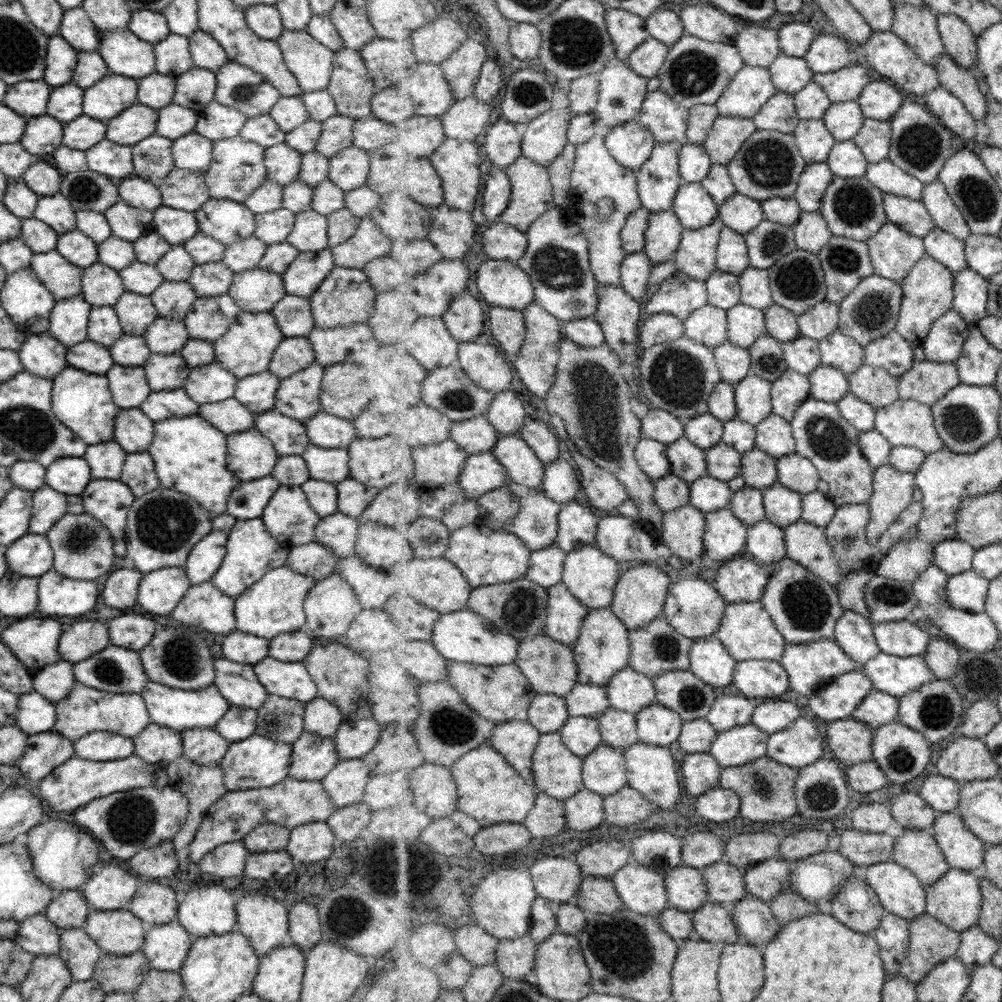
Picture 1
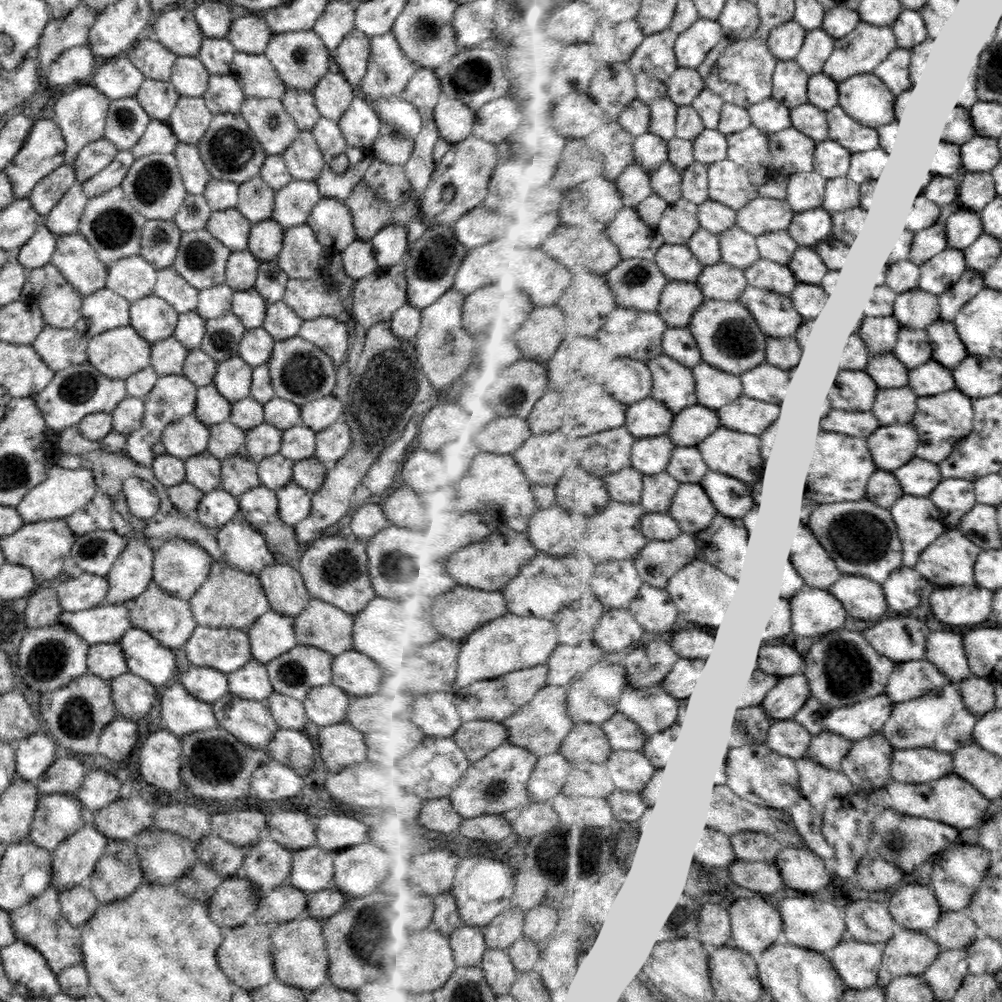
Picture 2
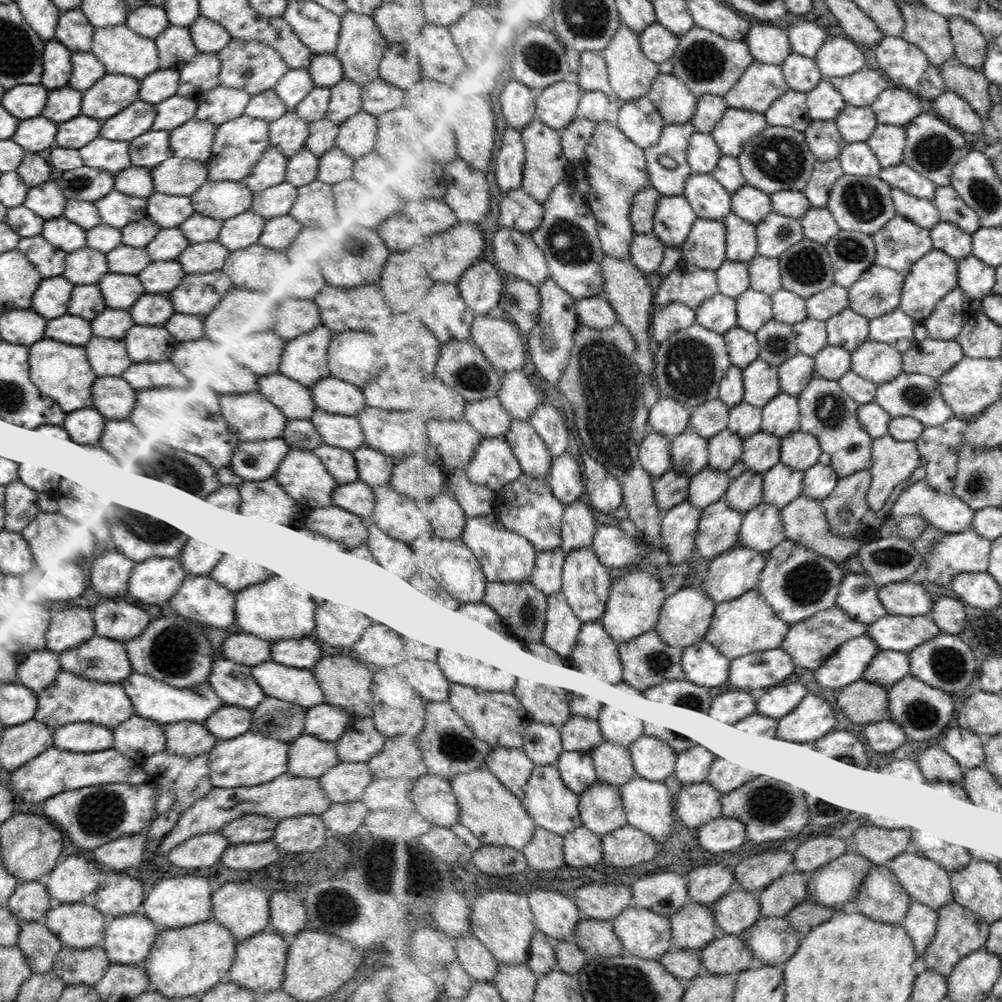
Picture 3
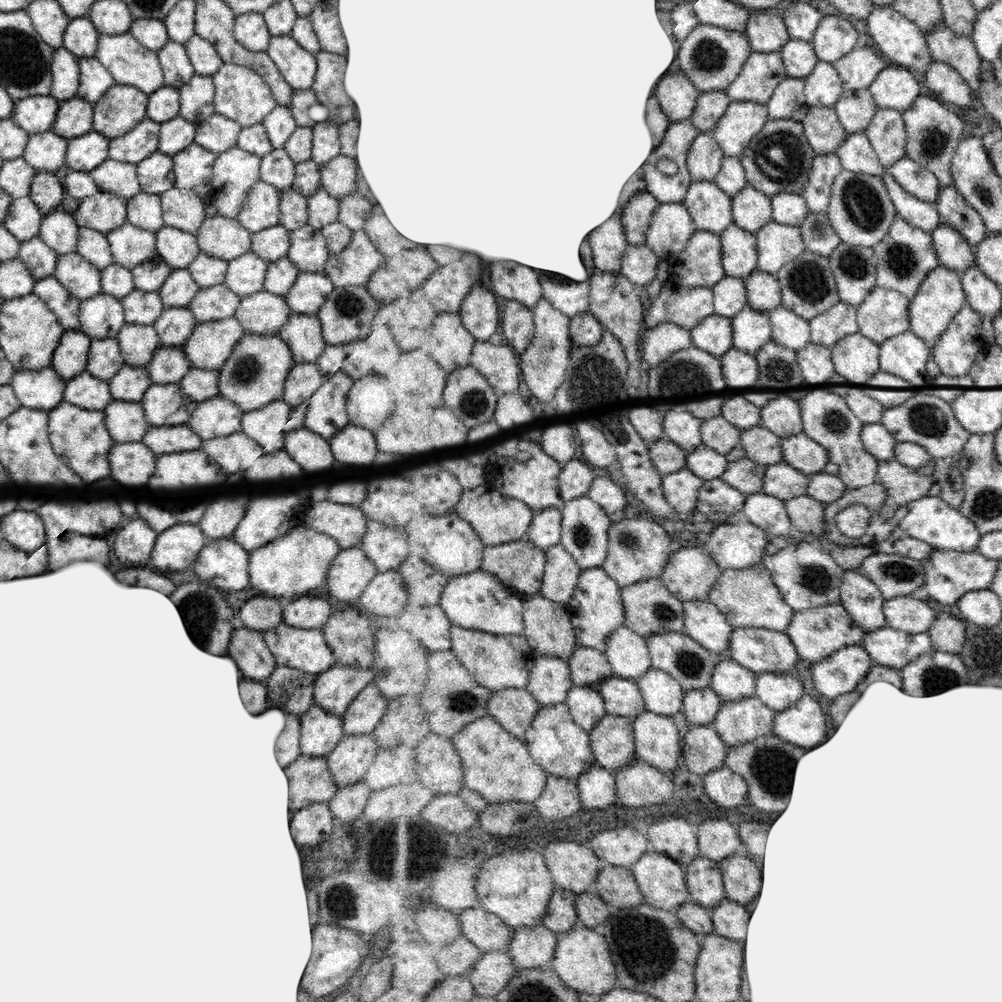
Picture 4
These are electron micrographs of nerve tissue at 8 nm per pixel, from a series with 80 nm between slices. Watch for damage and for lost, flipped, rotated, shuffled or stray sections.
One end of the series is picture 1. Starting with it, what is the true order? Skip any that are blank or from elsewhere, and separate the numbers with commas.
1, 3, 4, 2

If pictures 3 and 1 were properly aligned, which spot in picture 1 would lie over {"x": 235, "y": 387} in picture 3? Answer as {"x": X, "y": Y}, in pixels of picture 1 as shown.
{"x": 236, "y": 426}

